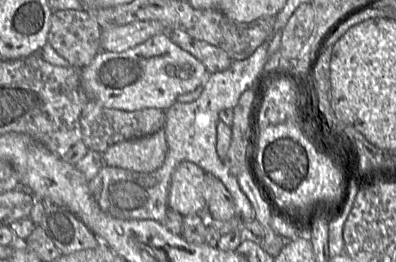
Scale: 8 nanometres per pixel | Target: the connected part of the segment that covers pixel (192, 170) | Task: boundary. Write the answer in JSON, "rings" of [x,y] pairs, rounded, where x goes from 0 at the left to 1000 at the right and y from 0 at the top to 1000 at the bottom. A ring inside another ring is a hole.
{"rings":[[[462,615],[452,622],[434,668],[424,786],[462,828],[480,817],[510,817],[528,771],[528,714],[520,660],[500,630]]]}

